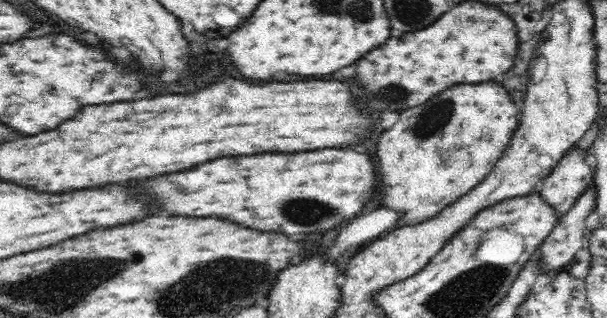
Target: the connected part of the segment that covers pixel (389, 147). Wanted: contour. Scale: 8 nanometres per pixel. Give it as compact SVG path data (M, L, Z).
M497 82L483 84L459 84L439 96L433 96L417 108L401 112L399 122L383 132L377 140L379 172L383 186L383 204L397 210L399 228L407 224L416 225L437 216L445 206L467 194L477 186L495 166L495 162L505 152L513 132L517 130L517 108L507 90Z

